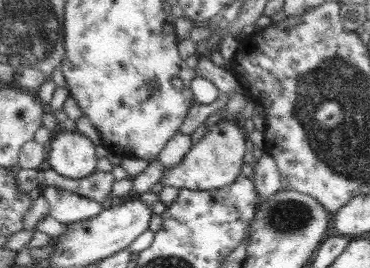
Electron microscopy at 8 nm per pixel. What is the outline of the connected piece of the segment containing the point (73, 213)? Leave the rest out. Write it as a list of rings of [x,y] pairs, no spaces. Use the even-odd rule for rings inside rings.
[[[44,187],[42,195],[49,204],[48,214],[66,225],[93,218],[105,206],[80,194],[54,187]]]

